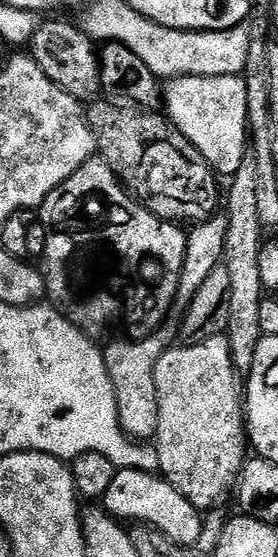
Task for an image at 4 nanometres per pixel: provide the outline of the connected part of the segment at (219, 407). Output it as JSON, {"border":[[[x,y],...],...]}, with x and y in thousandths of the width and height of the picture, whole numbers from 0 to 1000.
{"border":[[[788,603],[601,628],[561,654],[561,718],[576,725],[561,806],[579,856],[612,865],[619,876],[662,889],[716,919],[773,914],[824,880],[831,885],[871,847],[871,831],[892,820],[878,700],[863,691],[863,673],[842,666],[820,610]]]}

